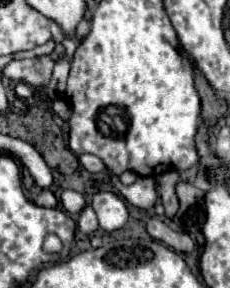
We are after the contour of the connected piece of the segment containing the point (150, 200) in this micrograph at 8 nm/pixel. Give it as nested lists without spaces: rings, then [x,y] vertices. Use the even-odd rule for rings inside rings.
[[[111,176],[111,178],[113,178],[113,184],[119,188],[119,192],[123,194],[123,198],[127,202],[131,202],[133,206],[137,206],[137,208],[151,208],[155,204],[155,200],[157,200],[157,186],[155,186],[155,180],[151,176],[149,178],[139,176],[137,182],[131,184],[131,186],[123,186],[119,182],[119,178],[115,178],[115,176]]]

